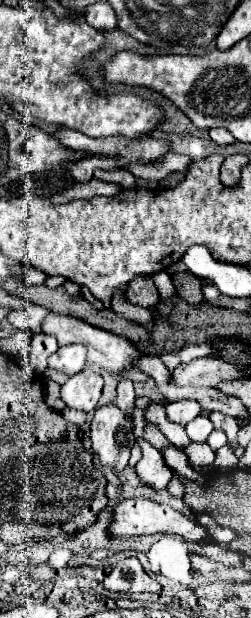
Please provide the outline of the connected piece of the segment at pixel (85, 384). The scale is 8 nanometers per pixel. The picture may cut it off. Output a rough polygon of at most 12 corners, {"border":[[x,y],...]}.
{"border":[[84,368],[62,386],[68,408],[92,412],[102,374]]}

